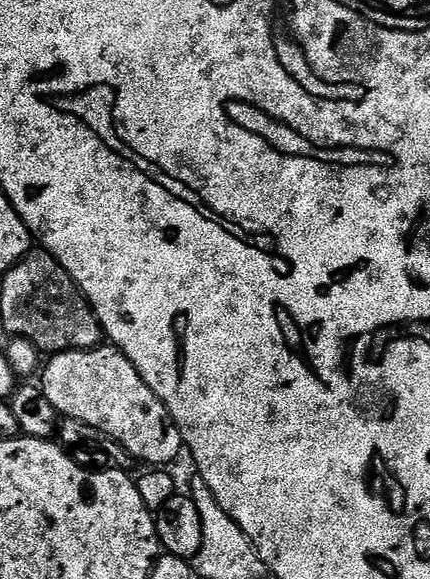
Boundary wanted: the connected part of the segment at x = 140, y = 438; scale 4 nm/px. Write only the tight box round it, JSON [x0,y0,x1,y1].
[40,345,184,465]

